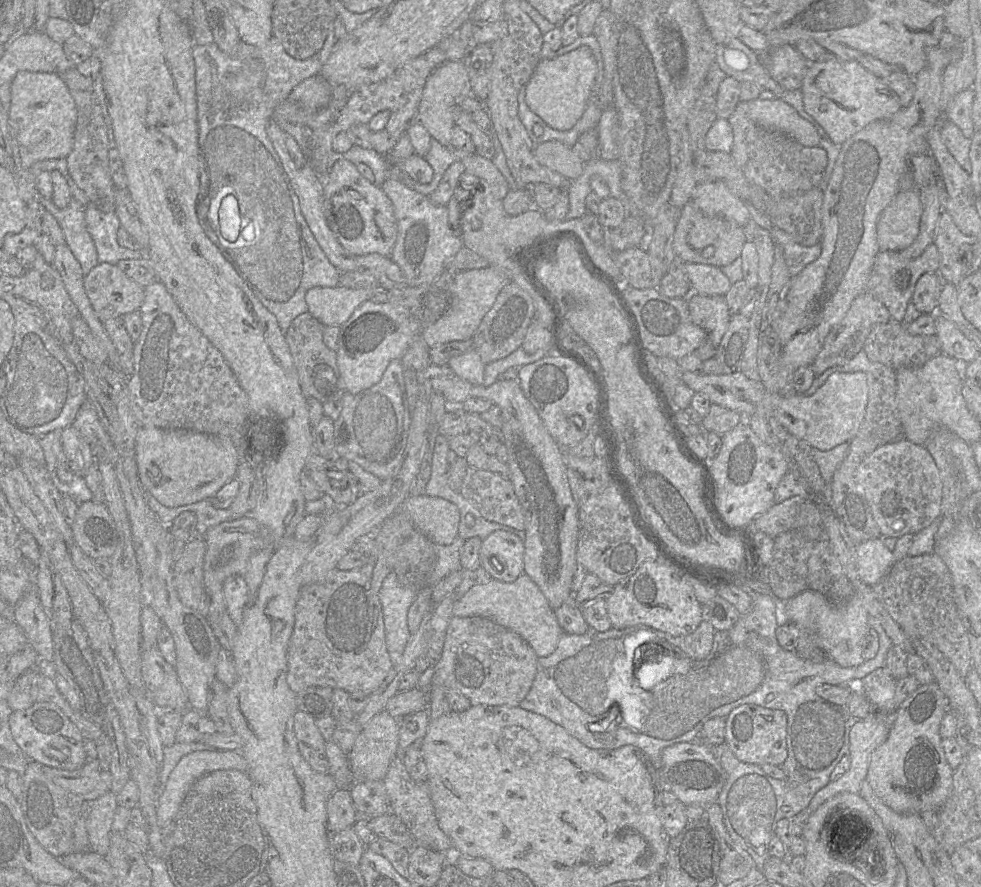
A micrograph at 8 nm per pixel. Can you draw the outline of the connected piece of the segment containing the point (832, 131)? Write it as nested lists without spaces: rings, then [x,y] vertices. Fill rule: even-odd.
[[[831,59],[810,63],[802,81],[804,108],[826,131],[829,139],[841,146],[869,124],[893,117],[902,107],[898,96],[879,78],[856,61]]]

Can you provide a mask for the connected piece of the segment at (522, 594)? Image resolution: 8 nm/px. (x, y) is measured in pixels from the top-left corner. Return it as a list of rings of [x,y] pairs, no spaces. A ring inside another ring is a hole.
[[[525,573],[514,582],[502,582],[491,579],[485,584],[471,587],[453,606],[455,617],[484,617],[505,627],[525,640],[538,657],[553,653],[563,632],[554,610],[537,584]]]

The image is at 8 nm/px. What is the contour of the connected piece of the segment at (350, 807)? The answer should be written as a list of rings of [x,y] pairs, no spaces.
[[[337,789],[327,801],[327,829],[337,833],[352,828],[358,815],[348,789]]]

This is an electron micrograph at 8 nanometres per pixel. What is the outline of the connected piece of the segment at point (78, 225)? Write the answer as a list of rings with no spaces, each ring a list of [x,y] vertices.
[[[39,193],[38,200],[57,220],[63,230],[66,245],[80,262],[83,273],[88,274],[100,262],[93,238],[86,228],[85,207],[72,200],[68,207],[60,209],[52,199],[43,198]]]

